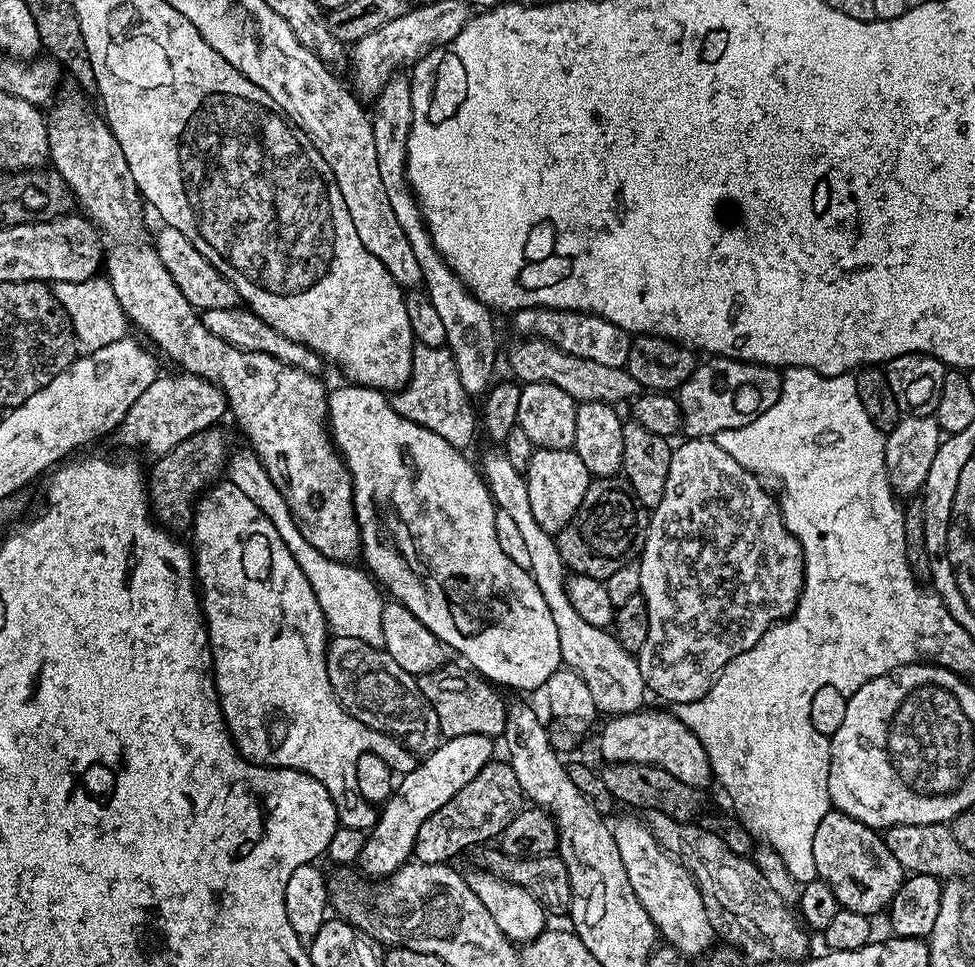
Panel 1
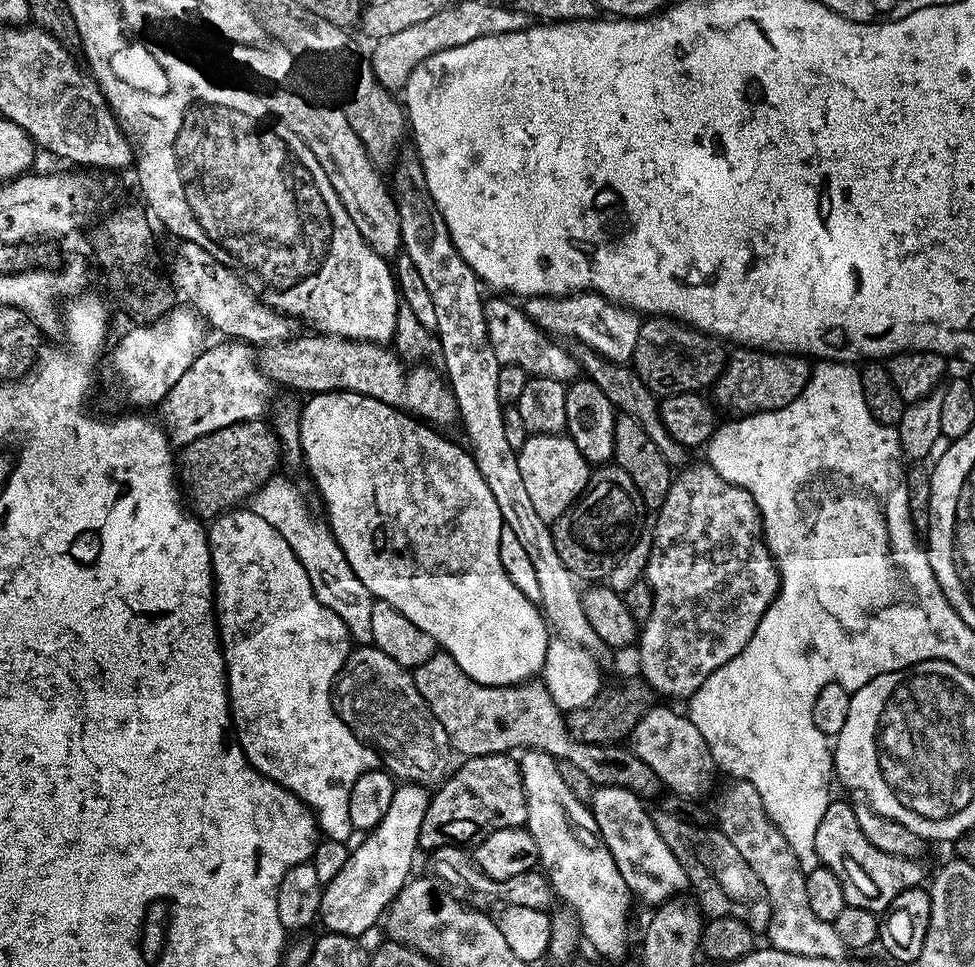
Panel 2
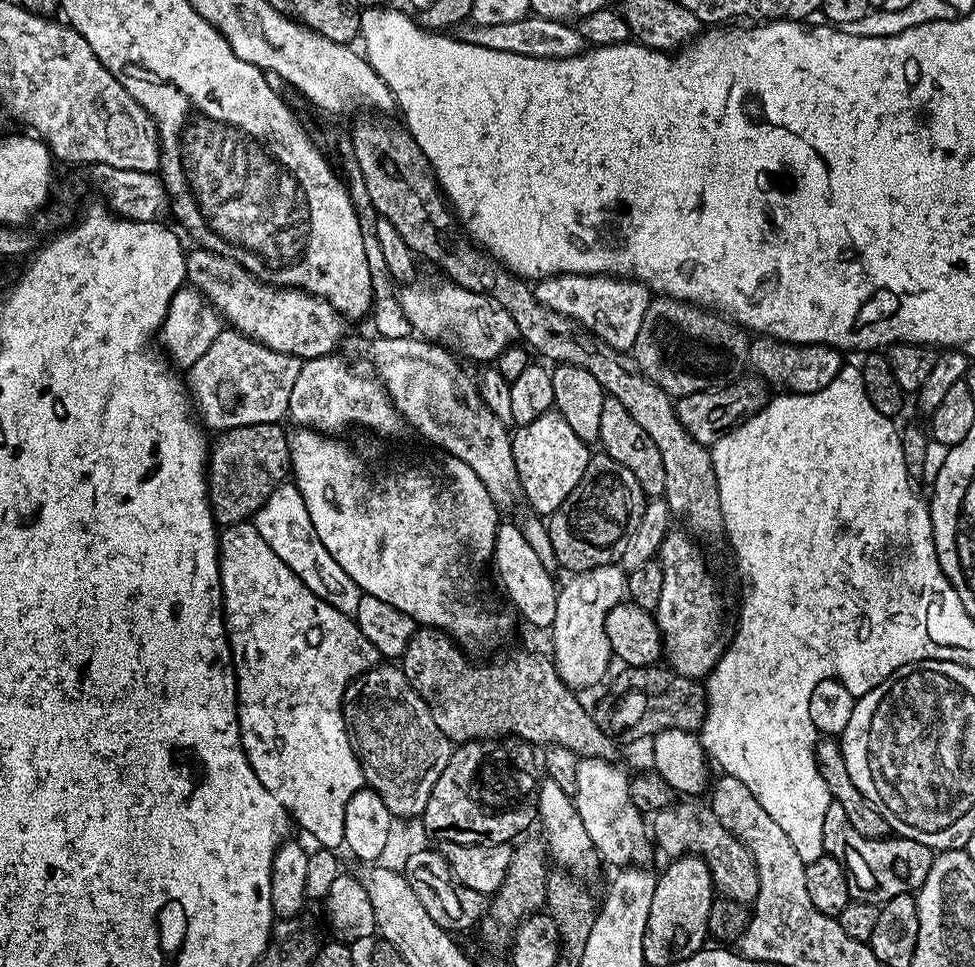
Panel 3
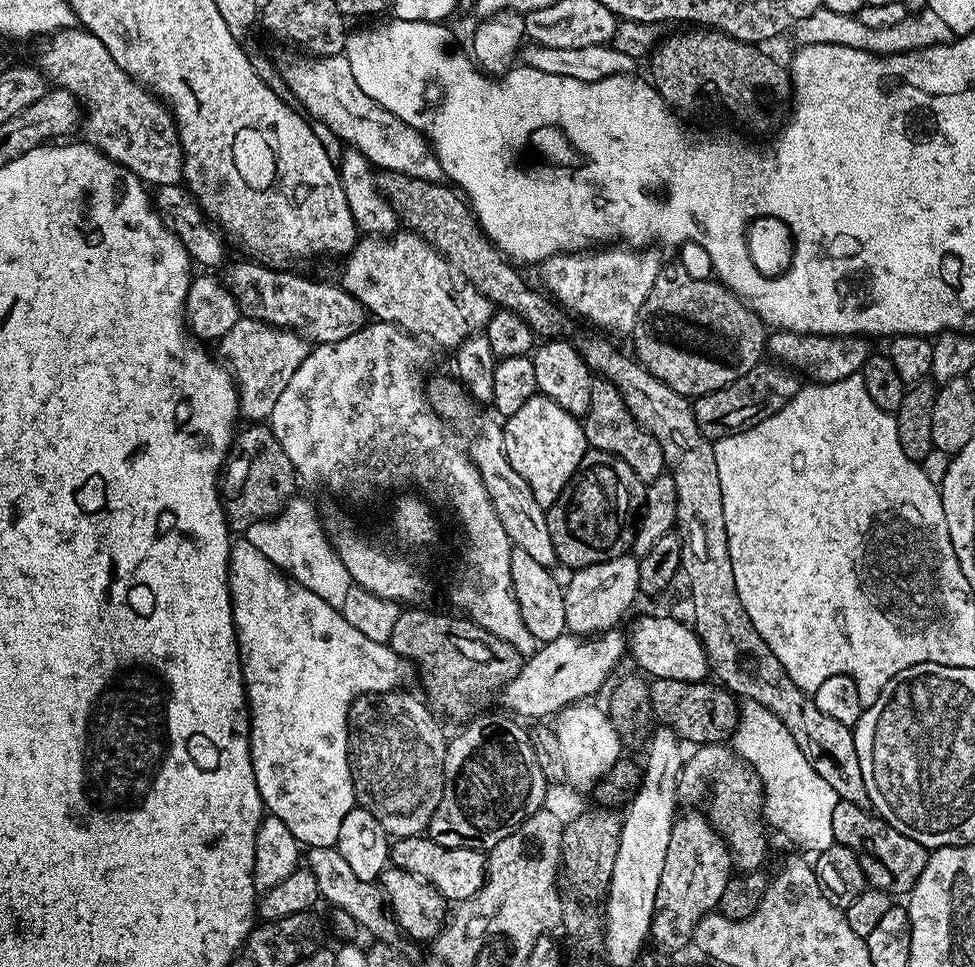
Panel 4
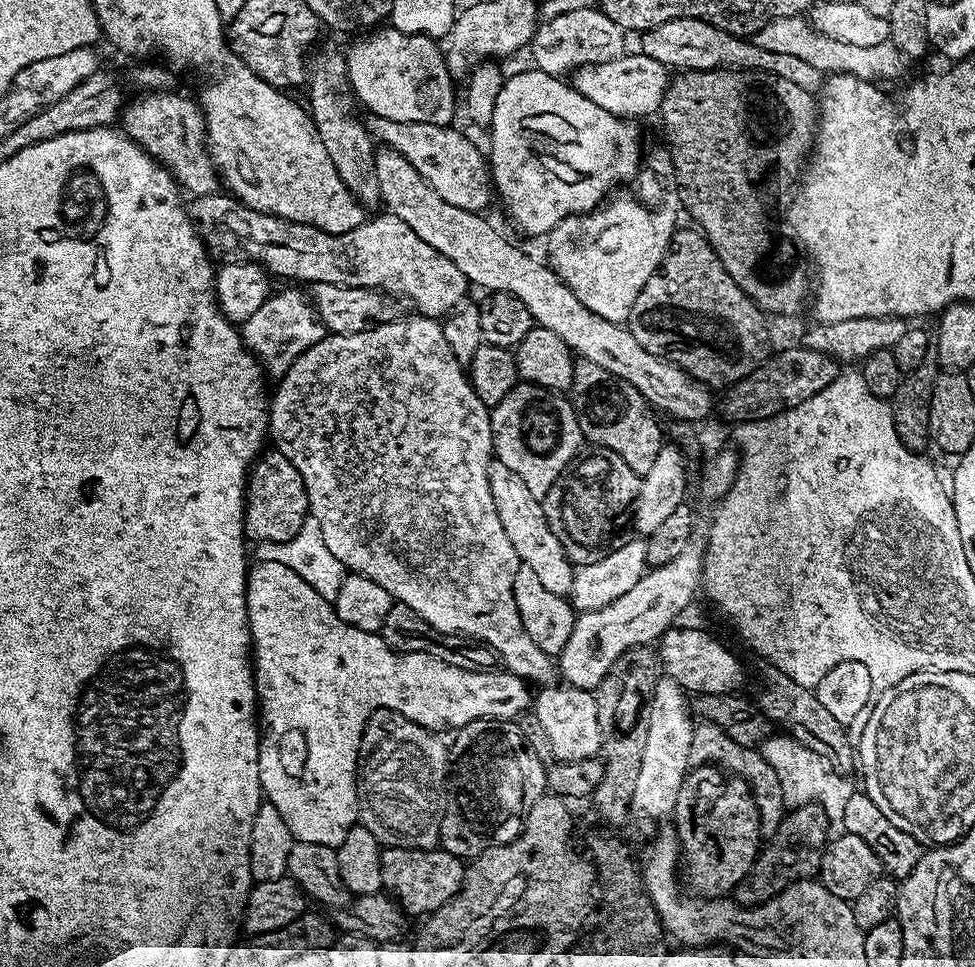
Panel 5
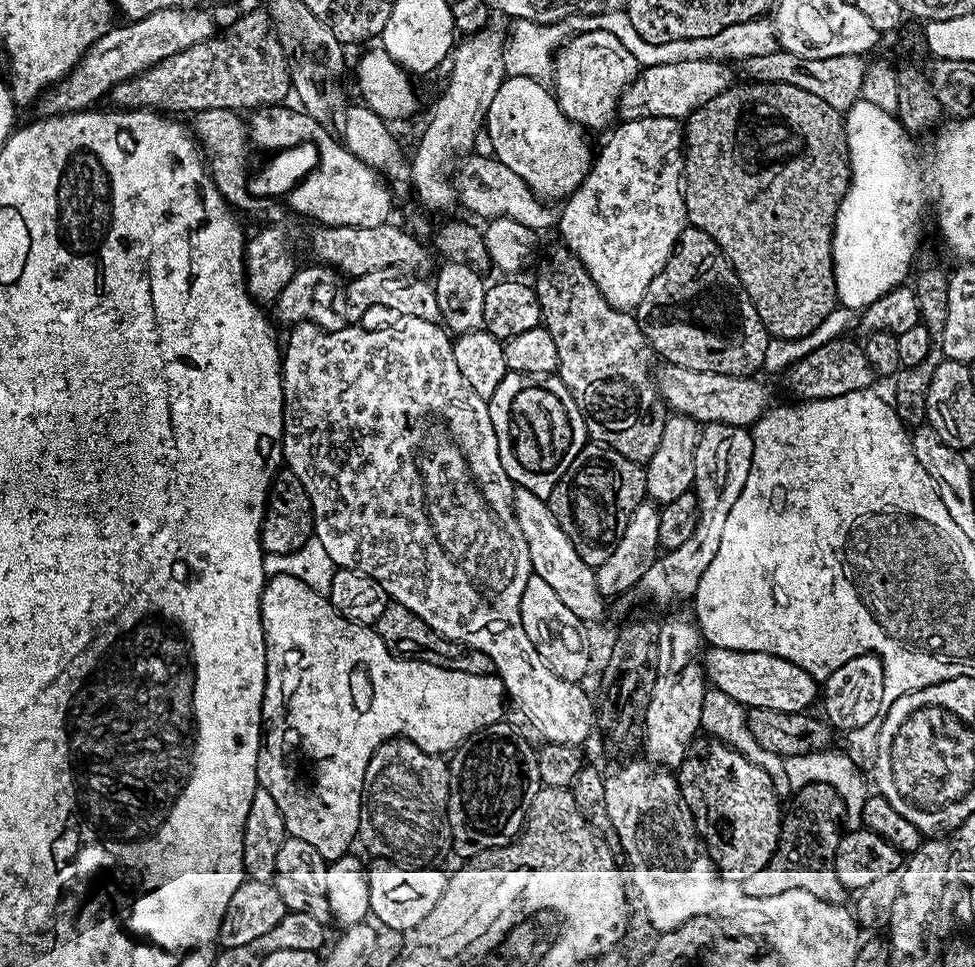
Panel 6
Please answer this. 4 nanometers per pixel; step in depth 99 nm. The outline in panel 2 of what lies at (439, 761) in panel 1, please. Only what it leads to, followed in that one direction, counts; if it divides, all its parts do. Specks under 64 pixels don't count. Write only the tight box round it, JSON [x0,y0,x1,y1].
[318,782,430,938]

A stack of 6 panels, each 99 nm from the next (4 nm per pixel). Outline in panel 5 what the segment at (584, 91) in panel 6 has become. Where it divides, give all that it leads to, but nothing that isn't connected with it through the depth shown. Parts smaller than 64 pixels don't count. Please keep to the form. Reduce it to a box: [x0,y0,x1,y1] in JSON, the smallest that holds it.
[530,7,626,77]

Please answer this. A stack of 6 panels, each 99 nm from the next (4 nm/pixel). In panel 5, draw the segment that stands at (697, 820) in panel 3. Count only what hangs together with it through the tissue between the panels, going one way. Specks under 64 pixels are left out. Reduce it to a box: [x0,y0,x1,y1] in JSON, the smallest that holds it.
[688,722,786,838]

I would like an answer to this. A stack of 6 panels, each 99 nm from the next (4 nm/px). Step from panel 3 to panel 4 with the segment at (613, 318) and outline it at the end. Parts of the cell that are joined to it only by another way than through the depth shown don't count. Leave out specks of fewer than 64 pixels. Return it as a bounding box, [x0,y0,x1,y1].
[538,246,662,337]

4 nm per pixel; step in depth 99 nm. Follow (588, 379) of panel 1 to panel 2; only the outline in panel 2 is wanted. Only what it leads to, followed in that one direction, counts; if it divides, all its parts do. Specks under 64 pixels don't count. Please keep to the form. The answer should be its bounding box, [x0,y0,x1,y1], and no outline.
[484,296,582,385]

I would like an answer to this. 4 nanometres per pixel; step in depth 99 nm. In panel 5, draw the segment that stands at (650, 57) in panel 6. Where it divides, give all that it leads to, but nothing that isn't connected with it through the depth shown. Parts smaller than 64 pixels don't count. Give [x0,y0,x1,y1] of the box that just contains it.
[752,16,910,82]

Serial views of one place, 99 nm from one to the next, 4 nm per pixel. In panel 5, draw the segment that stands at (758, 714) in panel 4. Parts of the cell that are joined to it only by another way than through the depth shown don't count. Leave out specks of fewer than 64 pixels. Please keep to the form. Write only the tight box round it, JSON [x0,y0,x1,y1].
[760,734,848,837]

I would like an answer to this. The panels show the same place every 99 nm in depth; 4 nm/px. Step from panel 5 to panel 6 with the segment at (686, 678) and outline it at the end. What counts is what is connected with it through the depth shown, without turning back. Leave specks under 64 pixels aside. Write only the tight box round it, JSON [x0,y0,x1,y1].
[702,647,818,712]

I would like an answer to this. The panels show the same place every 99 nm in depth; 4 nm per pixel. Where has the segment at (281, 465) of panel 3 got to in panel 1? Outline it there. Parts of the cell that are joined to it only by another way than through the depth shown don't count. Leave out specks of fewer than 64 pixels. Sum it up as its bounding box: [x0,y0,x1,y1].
[146,426,230,530]

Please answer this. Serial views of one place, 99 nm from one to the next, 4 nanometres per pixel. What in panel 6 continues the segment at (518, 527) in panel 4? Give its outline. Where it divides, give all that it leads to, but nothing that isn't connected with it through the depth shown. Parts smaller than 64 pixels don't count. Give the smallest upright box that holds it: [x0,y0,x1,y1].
[514,488,606,622]

